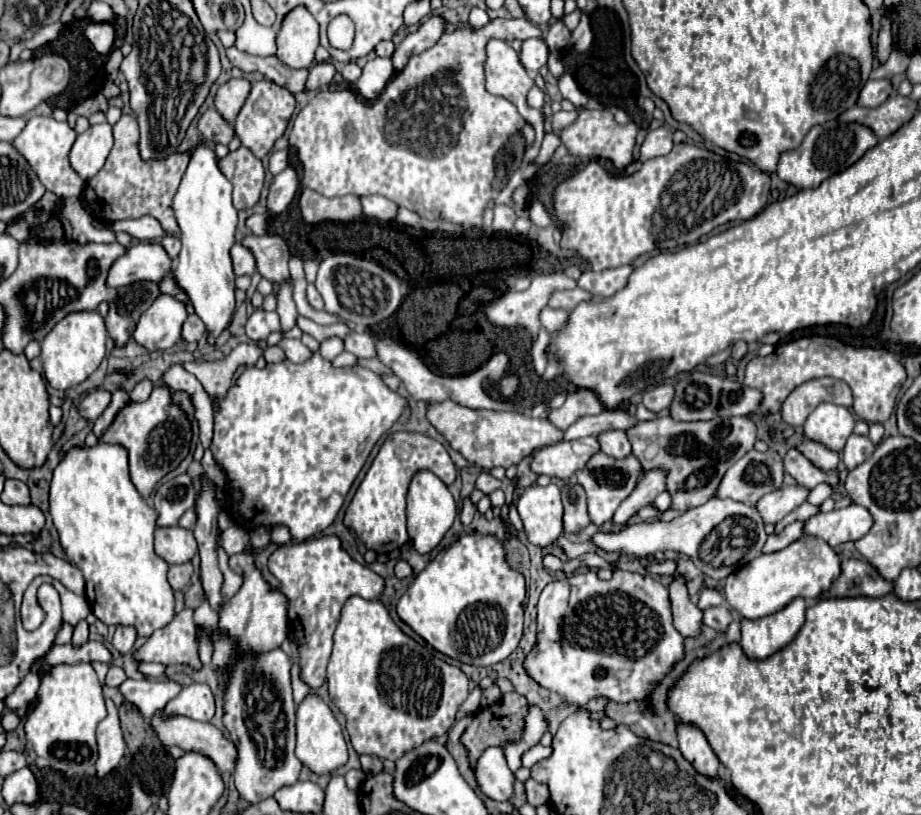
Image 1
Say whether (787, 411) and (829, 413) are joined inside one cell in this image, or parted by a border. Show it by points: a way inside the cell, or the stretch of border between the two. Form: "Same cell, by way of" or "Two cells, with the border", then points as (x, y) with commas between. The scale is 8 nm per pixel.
Two cells, with the border (802, 429), (808, 416), (824, 402), (839, 404), (852, 410)

